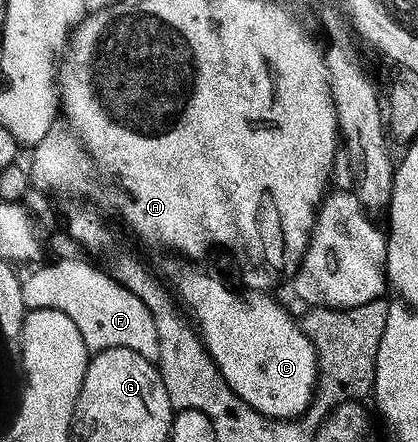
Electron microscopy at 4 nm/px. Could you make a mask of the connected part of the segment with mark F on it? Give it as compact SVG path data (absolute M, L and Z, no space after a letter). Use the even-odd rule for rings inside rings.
M56 258L56 263L47 263L37 268L28 279L24 278L22 288L25 307L33 311L57 309L57 313L65 313L65 317L77 325L77 333L81 333L88 352L128 347L147 355L147 343L153 345L158 342L155 322L147 307L139 297L125 289L125 285L118 283L114 275L79 258Z

